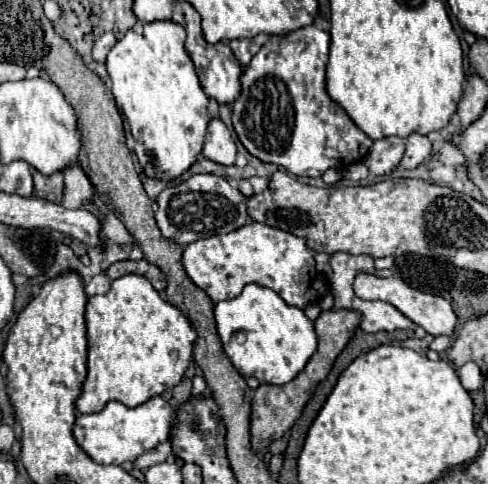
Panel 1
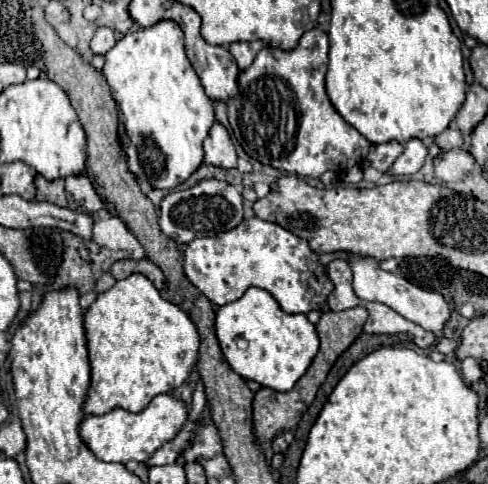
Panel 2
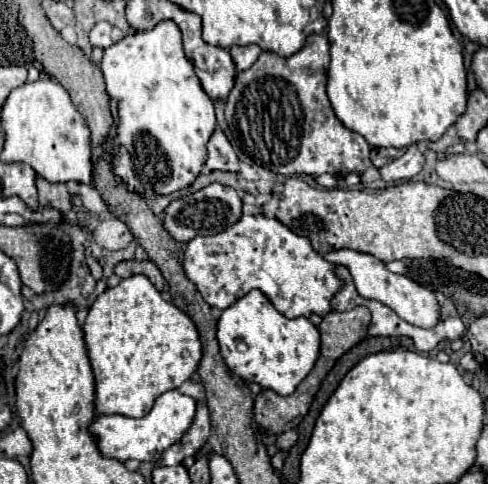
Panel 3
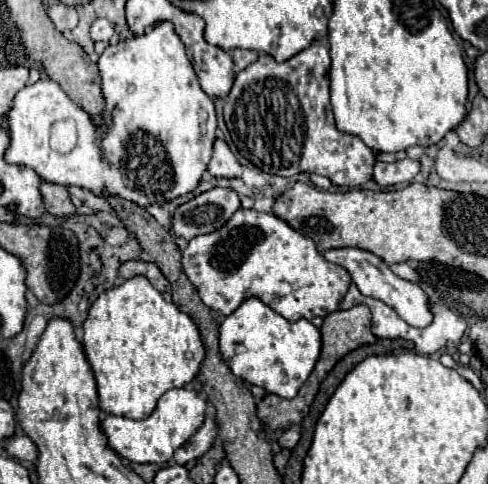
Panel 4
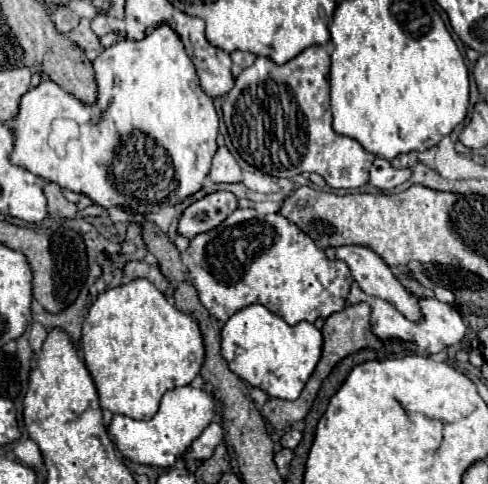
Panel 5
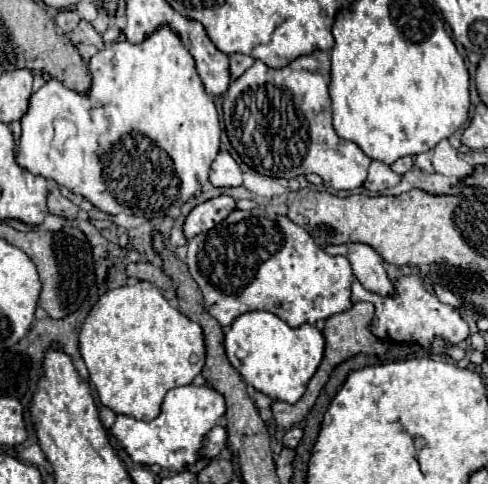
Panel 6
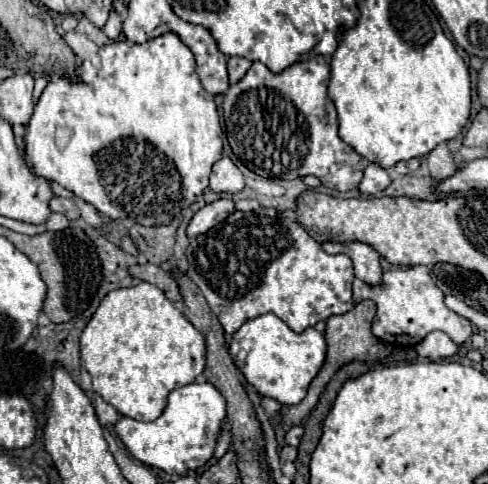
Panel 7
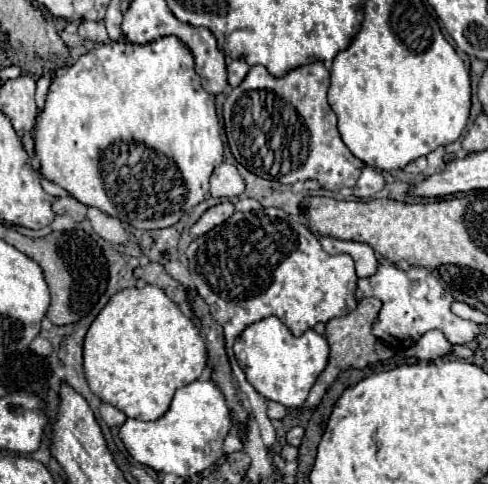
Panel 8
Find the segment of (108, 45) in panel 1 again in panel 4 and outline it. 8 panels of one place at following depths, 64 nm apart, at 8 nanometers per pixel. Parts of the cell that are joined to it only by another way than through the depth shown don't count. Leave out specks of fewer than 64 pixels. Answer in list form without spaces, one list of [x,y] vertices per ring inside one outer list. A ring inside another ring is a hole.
[[[96,20],[90,28],[90,36],[94,42],[108,42],[114,32],[114,26],[108,20]]]

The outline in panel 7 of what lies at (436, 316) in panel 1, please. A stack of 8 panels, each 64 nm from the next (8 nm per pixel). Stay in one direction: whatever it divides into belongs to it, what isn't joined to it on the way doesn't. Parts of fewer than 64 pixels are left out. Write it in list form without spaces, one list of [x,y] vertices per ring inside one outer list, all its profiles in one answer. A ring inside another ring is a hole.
[[[324,242],[322,244],[324,252],[328,254],[348,254],[354,262],[354,274],[356,278],[364,280],[366,284],[380,284],[382,280],[382,266],[380,266],[380,256],[378,252],[362,242],[354,242],[350,246],[346,244],[334,244],[334,242]]]

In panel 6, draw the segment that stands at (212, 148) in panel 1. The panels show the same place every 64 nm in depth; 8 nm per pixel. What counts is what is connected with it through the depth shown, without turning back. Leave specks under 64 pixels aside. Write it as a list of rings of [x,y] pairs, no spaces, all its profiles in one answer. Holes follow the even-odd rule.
[[[222,150],[212,162],[210,182],[214,186],[242,186],[242,170],[226,150]]]

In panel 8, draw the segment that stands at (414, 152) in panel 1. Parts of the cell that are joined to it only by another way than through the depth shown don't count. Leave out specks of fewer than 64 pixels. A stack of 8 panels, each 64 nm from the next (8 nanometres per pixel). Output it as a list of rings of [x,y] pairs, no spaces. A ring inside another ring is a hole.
[[[366,166],[358,178],[358,184],[354,186],[354,196],[356,198],[374,196],[384,188],[384,184],[386,184],[386,180],[384,180],[382,172],[372,168],[372,166]]]

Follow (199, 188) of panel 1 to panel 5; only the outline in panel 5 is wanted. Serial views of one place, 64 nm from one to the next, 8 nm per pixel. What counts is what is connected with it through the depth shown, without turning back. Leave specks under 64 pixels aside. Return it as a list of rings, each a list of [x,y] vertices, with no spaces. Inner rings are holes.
[[[218,190],[202,200],[190,204],[178,222],[178,234],[186,238],[194,238],[202,232],[208,232],[222,224],[234,210],[238,208],[238,198],[232,192]]]

